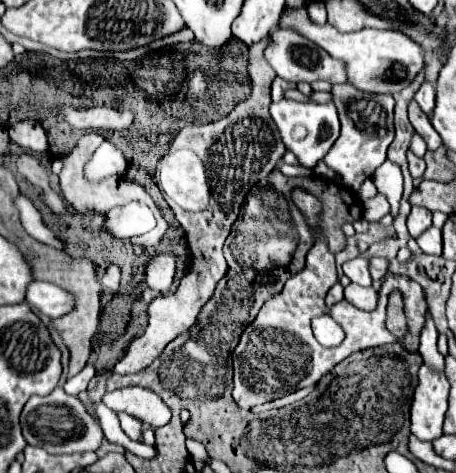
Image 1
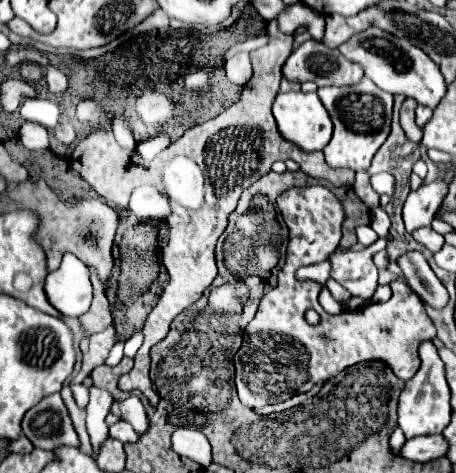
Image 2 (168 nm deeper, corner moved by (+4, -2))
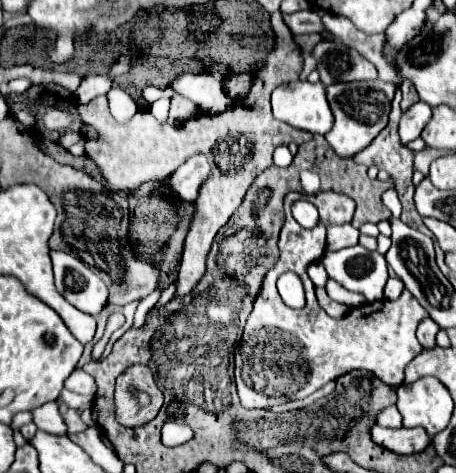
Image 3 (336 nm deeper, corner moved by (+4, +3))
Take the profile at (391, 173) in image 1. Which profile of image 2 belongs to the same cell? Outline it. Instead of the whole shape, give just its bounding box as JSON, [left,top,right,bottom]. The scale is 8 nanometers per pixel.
[370,174,394,196]

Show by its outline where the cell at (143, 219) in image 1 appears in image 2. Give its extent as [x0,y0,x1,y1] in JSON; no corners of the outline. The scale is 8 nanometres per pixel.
[128,186,172,220]

